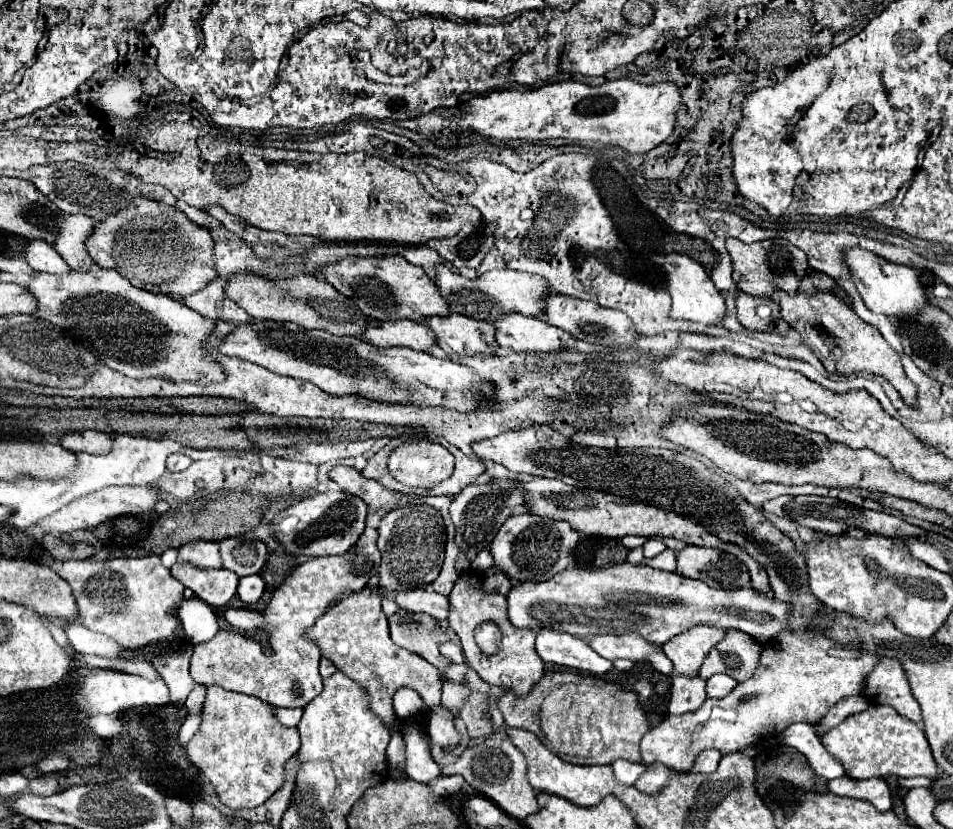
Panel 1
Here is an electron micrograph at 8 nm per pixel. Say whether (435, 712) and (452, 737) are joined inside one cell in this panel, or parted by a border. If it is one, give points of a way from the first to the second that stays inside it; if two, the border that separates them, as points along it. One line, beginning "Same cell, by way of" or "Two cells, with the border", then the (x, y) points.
Same cell, by way of (443, 725)

